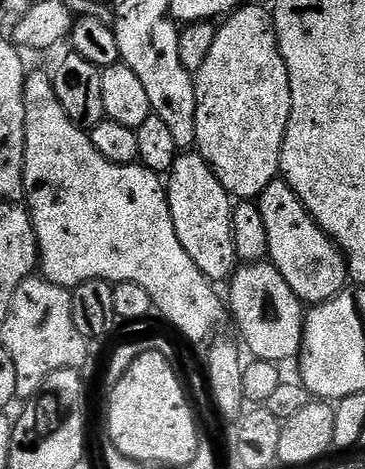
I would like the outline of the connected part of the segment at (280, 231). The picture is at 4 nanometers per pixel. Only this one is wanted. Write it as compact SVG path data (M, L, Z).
M285 179L271 181L256 202L264 217L264 229L268 229L269 262L288 281L292 293L306 305L326 303L333 295L339 295L348 283L346 257L307 213Z

